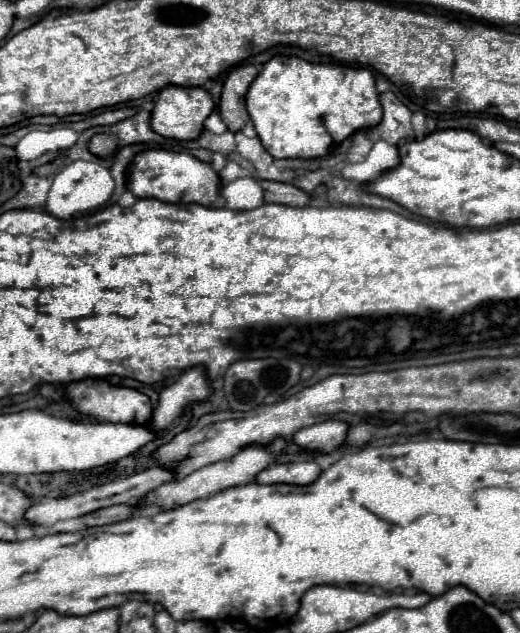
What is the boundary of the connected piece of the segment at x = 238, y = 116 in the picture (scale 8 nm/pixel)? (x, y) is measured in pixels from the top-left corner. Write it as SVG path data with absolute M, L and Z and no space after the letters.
M243 64L231 70L231 74L225 80L219 102L219 116L223 118L223 122L231 132L239 132L249 120L245 94L255 78L257 78L257 68L251 64Z

